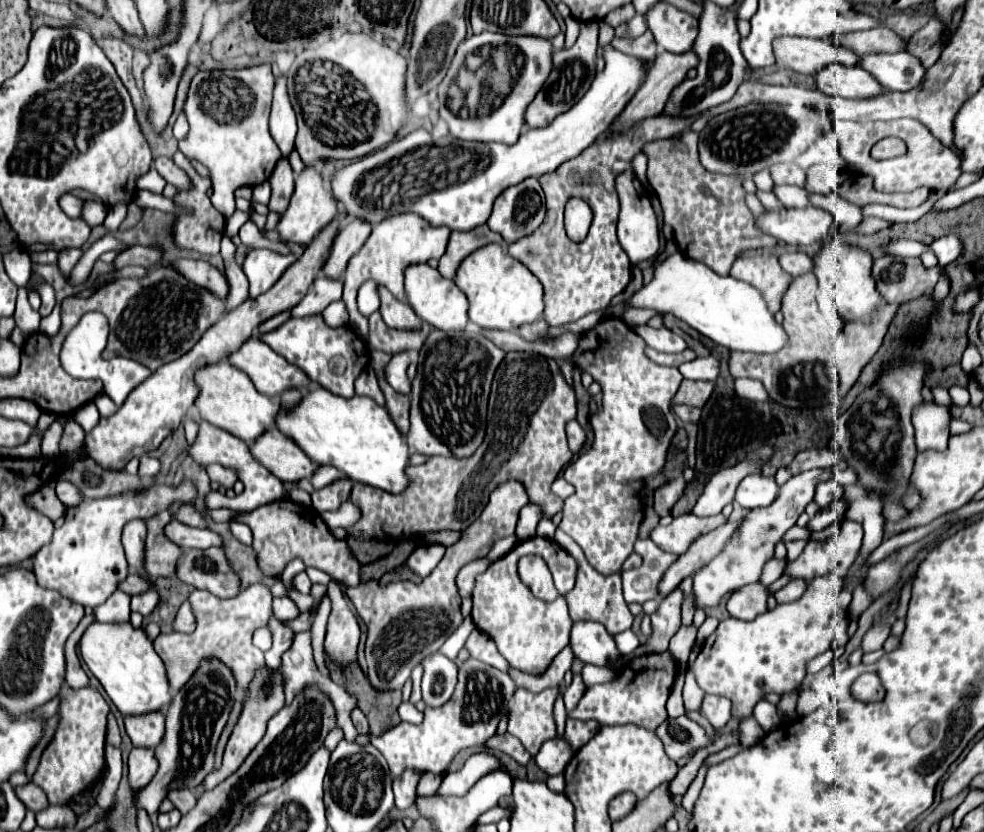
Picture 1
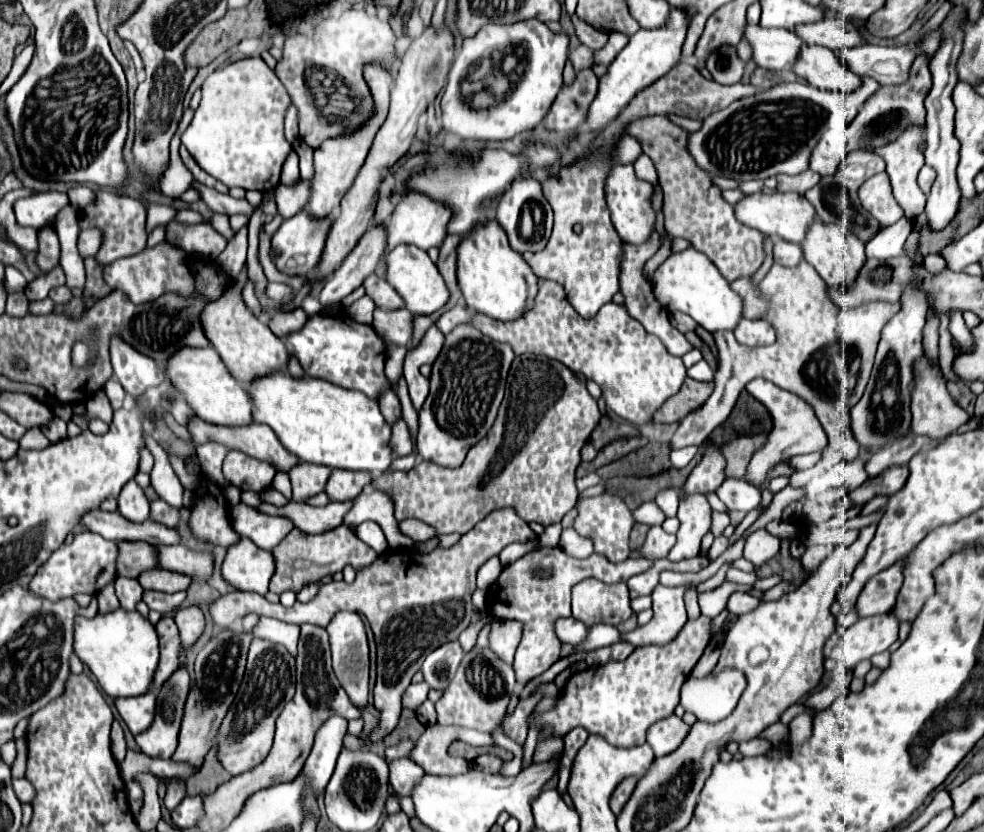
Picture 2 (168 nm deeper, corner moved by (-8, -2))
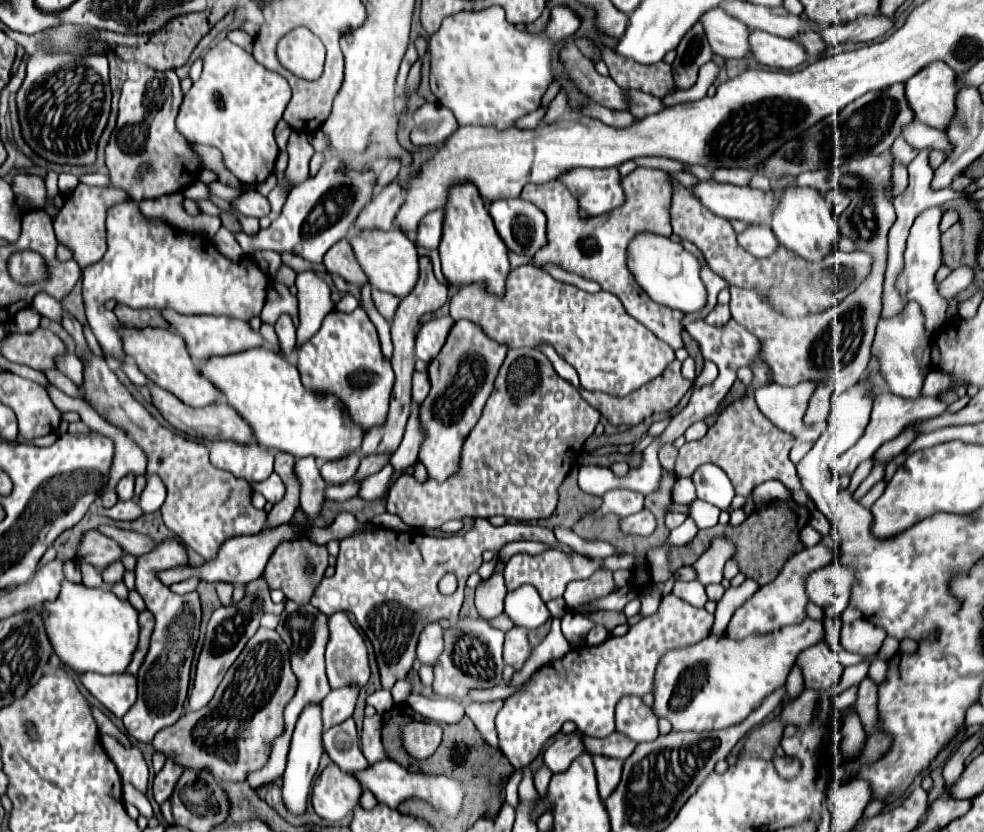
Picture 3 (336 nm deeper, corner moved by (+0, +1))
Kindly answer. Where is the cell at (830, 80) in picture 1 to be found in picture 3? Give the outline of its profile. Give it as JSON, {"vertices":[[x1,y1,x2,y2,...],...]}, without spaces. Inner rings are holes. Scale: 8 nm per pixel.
{"vertices":[[756,30,752,32,752,58,770,68,794,70,808,62,808,52,796,40]]}

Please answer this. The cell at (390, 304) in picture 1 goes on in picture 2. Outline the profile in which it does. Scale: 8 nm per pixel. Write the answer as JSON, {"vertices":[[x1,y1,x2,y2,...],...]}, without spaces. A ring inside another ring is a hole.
{"vertices":[[376,273,368,275,368,279,364,279,362,287,366,289,366,295,372,297,372,301,378,305,378,307,384,307,384,309,398,309,404,305,404,301,400,299,400,295,388,285,386,279,380,279]]}

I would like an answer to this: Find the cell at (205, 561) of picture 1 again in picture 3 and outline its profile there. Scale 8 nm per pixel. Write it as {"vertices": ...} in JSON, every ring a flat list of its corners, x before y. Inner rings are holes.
{"vertices":[[100,526,98,528,102,534,110,536,112,540,116,540,126,554,132,554,136,558,152,552,156,548,156,542,150,538,150,536,144,536,144,534,138,534,138,532,128,532,128,530,120,530,120,528,114,528,114,526]]}

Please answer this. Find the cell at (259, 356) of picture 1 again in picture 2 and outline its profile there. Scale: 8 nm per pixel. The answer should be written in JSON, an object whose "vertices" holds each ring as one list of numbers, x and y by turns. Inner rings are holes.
{"vertices":[[244,265,240,275,236,277,236,285,228,291,228,295,222,295,220,299,206,303,204,311,200,313,200,325,204,327,204,333,208,335,210,345,218,351,230,375,242,385,248,385,252,379,262,377,266,373,286,369,286,363,288,363,288,349,284,341,278,339,270,331,270,327,264,321,256,319,244,305,240,291,246,285,246,281,248,281,248,275]]}

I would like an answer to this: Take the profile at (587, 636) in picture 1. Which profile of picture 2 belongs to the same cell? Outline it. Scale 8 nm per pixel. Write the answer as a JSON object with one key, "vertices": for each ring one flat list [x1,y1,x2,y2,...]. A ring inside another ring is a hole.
{"vertices":[[574,617,568,619,556,619,556,635,562,643,570,643,570,645,578,645,580,641,584,641,586,637,586,625,580,623]]}

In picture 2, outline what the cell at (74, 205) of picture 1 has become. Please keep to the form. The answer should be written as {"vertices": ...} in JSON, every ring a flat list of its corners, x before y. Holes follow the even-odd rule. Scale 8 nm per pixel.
{"vertices":[[48,191,48,193,32,193,30,197,16,201,14,211,20,225,40,229,44,223,52,221,64,205,68,205,66,193]]}

